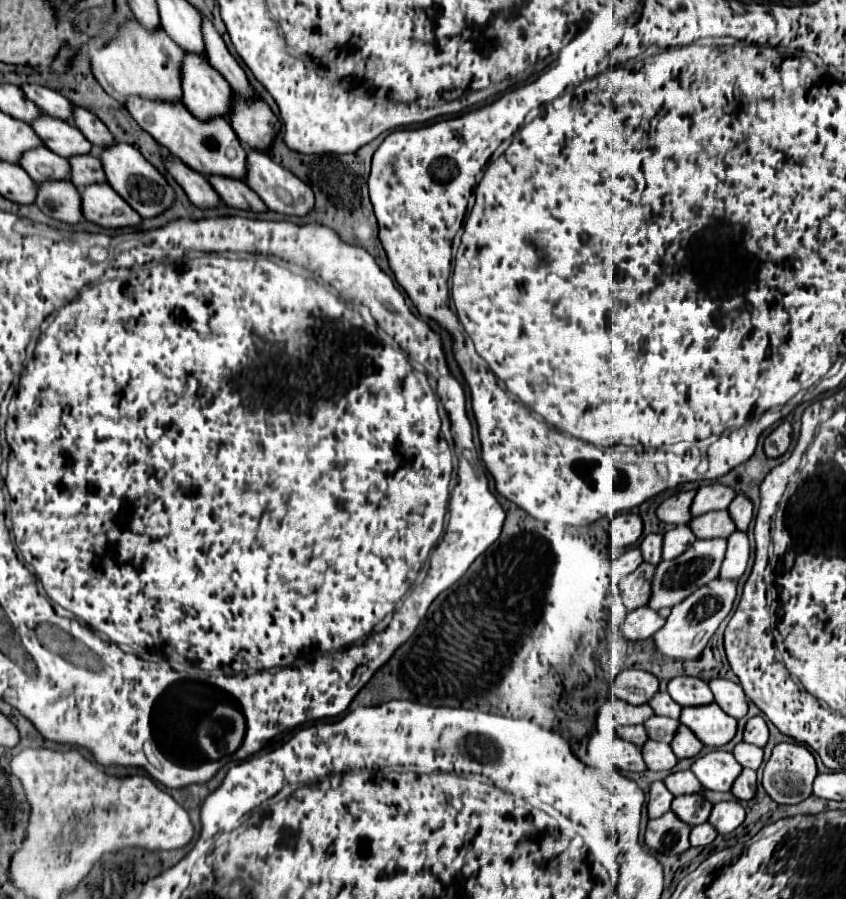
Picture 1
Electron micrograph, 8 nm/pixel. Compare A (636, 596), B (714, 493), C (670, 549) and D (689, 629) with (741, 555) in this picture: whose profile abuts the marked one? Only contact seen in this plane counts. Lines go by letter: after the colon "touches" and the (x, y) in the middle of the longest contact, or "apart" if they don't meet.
A: apart
B: apart
C: apart
D: touches (727, 578)

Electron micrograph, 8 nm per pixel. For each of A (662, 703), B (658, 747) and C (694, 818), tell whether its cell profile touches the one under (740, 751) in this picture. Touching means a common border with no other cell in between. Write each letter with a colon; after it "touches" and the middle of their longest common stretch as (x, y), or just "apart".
A: apart
B: apart
C: apart

